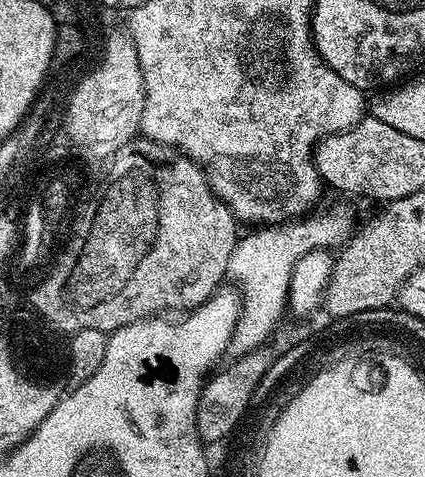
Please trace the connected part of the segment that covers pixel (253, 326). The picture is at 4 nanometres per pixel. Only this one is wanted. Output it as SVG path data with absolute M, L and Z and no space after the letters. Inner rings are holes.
M335 204L328 212L315 215L278 226L259 226L248 231L251 232L248 236L246 233L236 240L227 267L227 276L239 283L237 288L241 293L239 321L235 323L235 332L231 335L232 353L251 352L268 343L271 331L278 326L283 312L288 311L287 295L293 278L293 268L297 266L297 262L301 262L301 258L305 258L305 254L318 248L338 250L356 231L355 216L343 204Z

